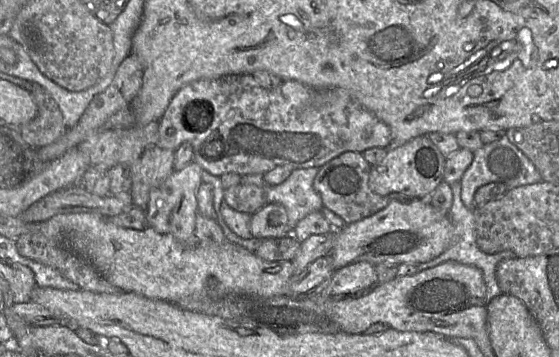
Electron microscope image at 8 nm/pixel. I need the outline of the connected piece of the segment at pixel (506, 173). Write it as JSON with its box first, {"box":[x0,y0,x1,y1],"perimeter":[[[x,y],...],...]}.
{"box":[461,135,543,211],"perimeter":[[[504,135],[499,140],[483,144],[473,152],[473,161],[464,172],[461,182],[461,200],[466,208],[473,211],[475,208],[474,195],[478,188],[492,182],[505,184],[508,190],[543,181],[530,159]]]}

